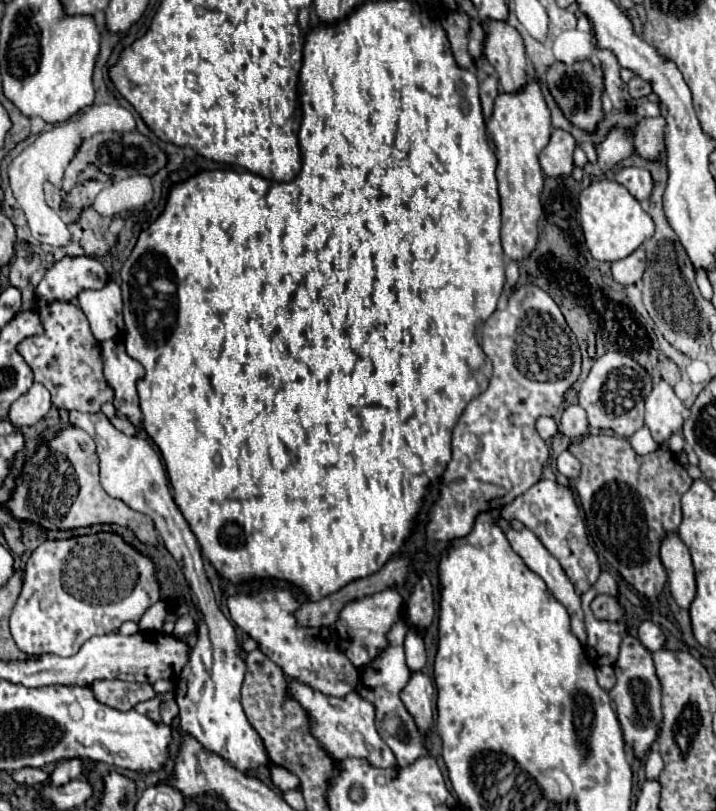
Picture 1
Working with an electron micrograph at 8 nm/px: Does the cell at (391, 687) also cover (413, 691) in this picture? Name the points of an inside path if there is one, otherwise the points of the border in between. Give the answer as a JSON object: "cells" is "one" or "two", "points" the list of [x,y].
{"cells":"two","points":[[412,672],[409,682],[401,691],[400,698],[409,710],[409,713],[415,718],[420,732],[426,735]]}

